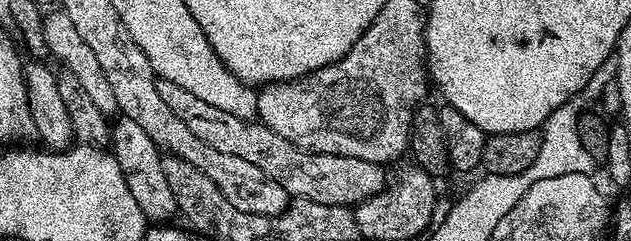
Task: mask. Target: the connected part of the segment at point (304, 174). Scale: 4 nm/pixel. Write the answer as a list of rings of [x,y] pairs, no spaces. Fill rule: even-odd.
[[[159,79],[157,82],[157,93],[161,93],[161,101],[169,105],[169,110],[185,124],[205,145],[213,145],[220,153],[233,153],[233,157],[242,157],[243,160],[257,165],[257,169],[265,172],[265,177],[273,177],[281,189],[285,189],[288,196],[308,199],[309,201],[321,201],[321,205],[341,205],[342,207],[354,208],[357,203],[364,203],[369,197],[373,197],[378,191],[382,191],[389,182],[389,175],[386,175],[384,168],[377,163],[361,161],[357,157],[345,157],[344,155],[322,155],[316,151],[306,151],[289,141],[273,133],[264,123],[248,121],[241,117],[233,117],[233,113],[225,113],[221,109],[208,105],[201,101],[189,89],[181,89],[181,85],[173,85],[173,81]]]

